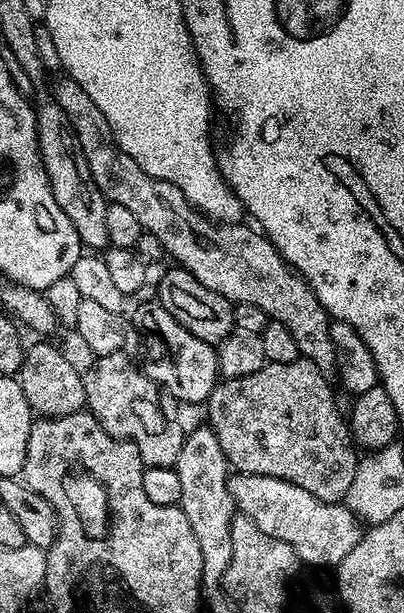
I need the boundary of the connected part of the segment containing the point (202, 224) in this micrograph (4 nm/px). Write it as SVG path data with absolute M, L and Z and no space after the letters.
M61 78L61 81L54 86L51 96L57 101L63 114L67 114L69 129L73 132L73 139L77 142L78 153L83 157L85 167L89 169L89 176L108 203L127 206L127 210L131 210L131 214L135 214L135 218L139 218L142 229L150 232L155 238L159 238L162 249L168 255L170 252L177 259L174 261L180 267L186 268L195 279L203 282L203 286L207 286L207 290L215 290L215 294L219 294L234 305L259 306L259 310L263 310L265 317L275 322L283 322L283 326L287 326L287 330L291 330L298 353L304 359L326 374L332 373L336 369L339 348L338 345L336 348L329 341L329 324L331 325L329 313L321 305L319 298L315 298L309 283L290 268L288 262L277 253L273 243L264 234L256 227L248 228L245 222L214 223L189 203L183 190L179 190L179 186L147 174L147 170L143 170L143 166L139 166L139 162L135 162L135 158L131 158L131 154L127 154L113 143L113 135L99 106L95 106L95 102L91 102L91 98L87 98L87 92L73 80Z

